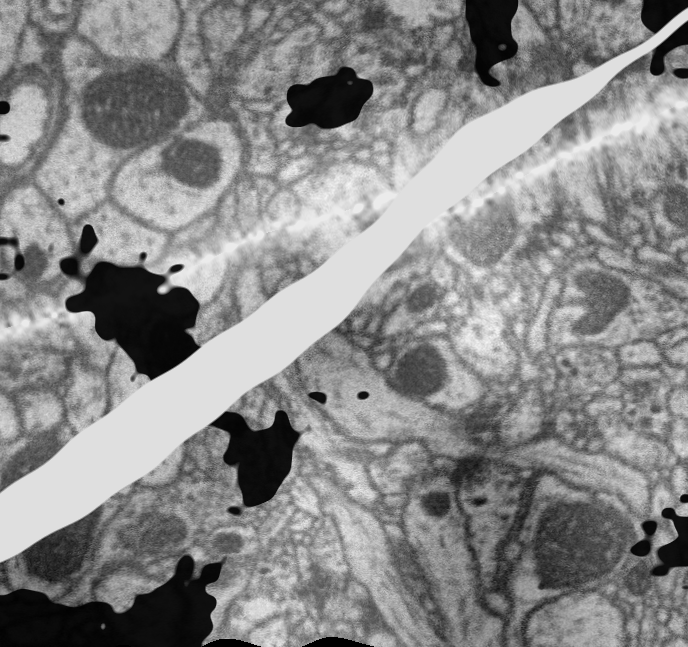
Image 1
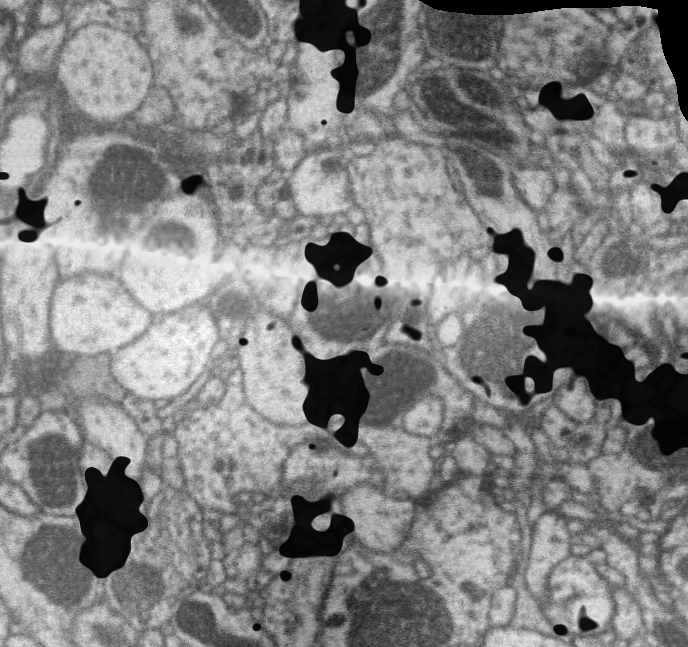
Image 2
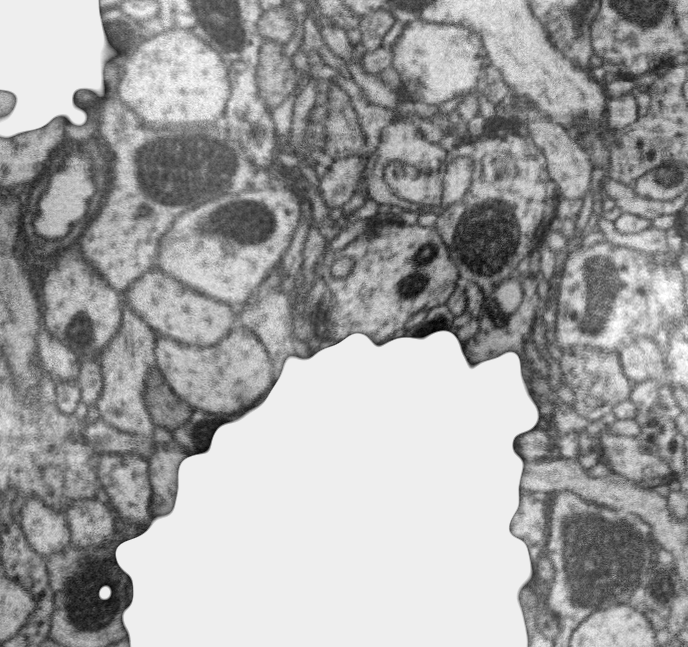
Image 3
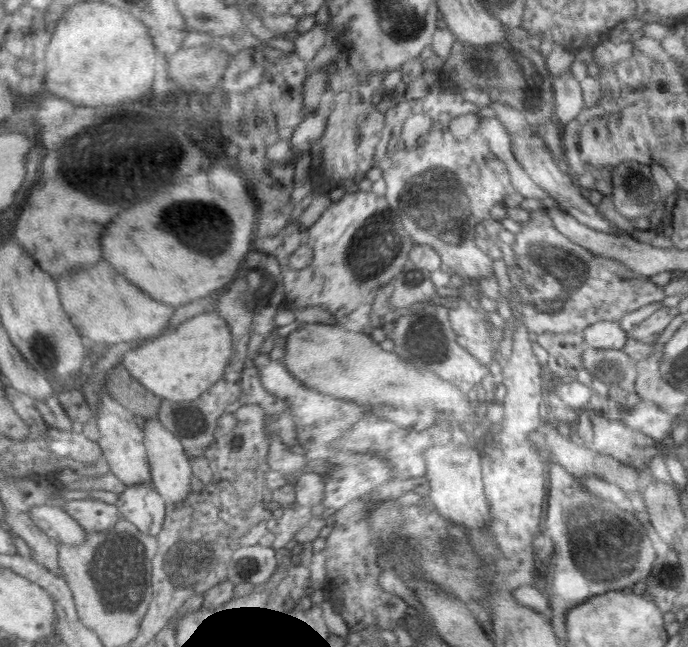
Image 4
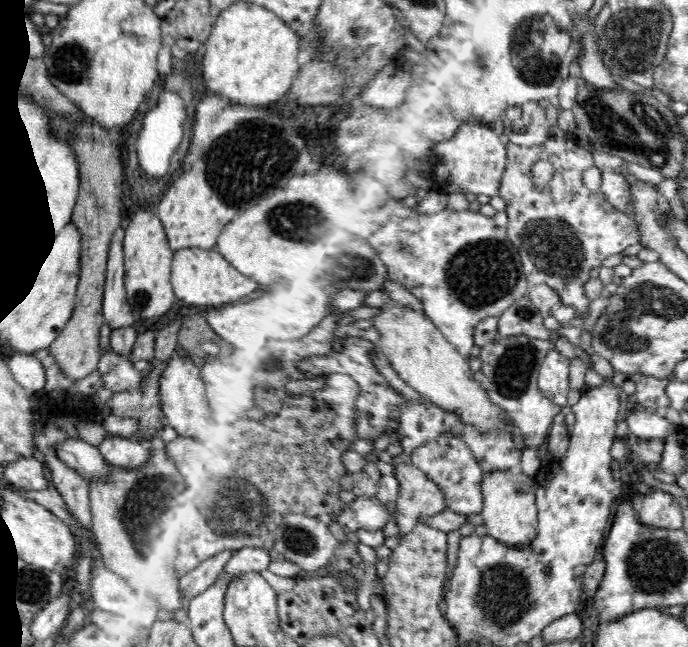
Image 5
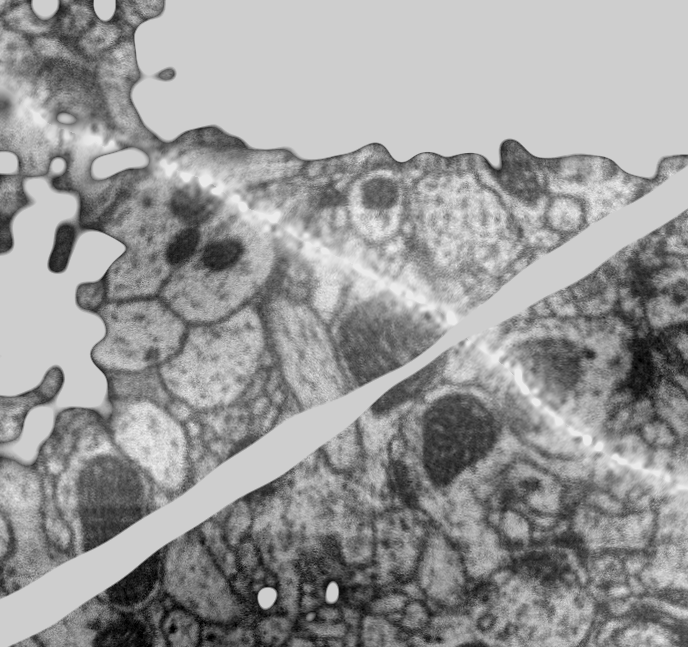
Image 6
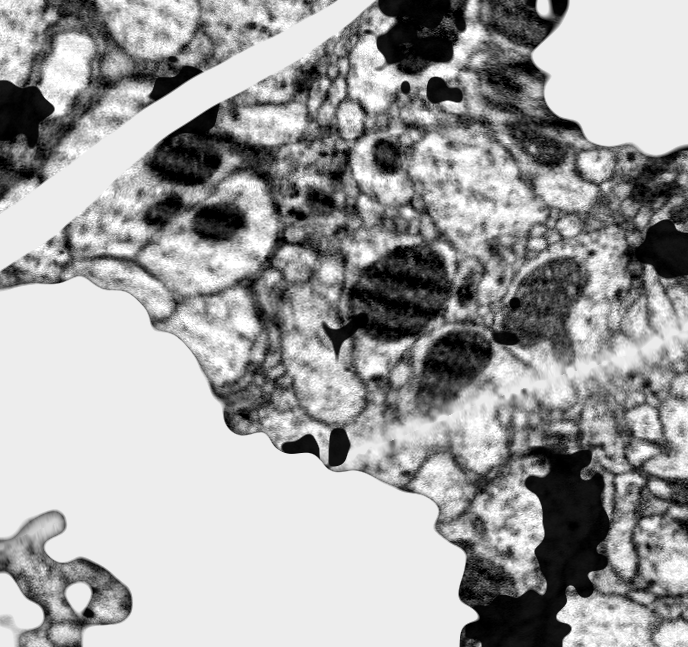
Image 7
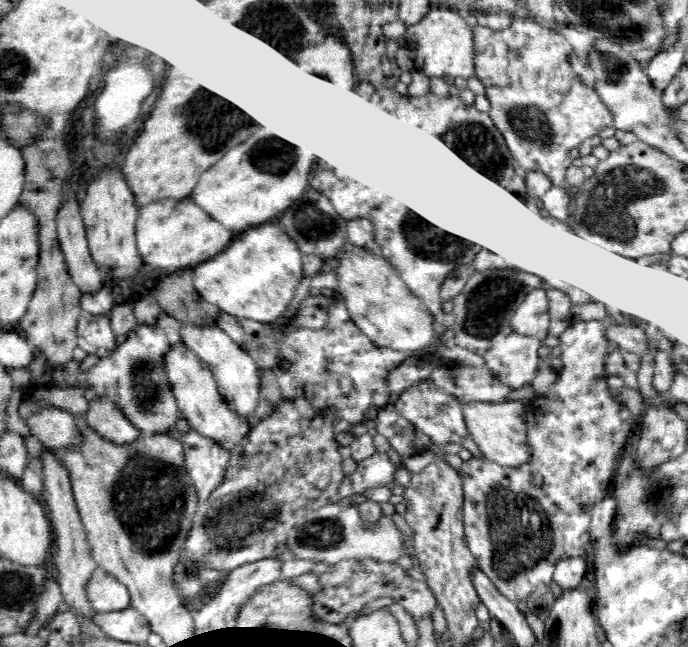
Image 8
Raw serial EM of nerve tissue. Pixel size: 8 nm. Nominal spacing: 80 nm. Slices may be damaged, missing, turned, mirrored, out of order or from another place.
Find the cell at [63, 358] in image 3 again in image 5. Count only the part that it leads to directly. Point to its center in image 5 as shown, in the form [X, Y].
[117, 311]

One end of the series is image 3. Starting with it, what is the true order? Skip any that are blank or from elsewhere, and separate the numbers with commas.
3, 1, 4, 5, 8, 2, 7, 6

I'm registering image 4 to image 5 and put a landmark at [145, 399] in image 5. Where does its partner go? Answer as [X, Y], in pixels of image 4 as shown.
[93, 457]

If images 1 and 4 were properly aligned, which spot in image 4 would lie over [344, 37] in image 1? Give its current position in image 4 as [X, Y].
[325, 75]

